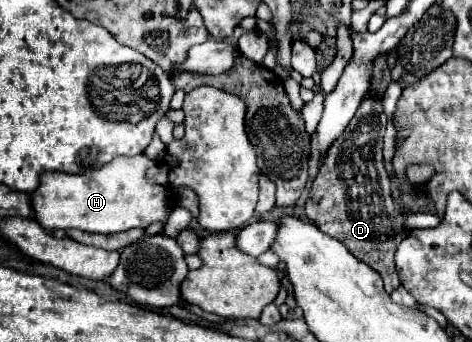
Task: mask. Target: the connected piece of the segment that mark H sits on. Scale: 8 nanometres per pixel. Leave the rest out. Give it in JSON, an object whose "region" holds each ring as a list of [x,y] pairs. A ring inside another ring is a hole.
{"region":[[[145,155],[117,157],[101,169],[69,175],[69,173],[41,173],[37,191],[31,193],[35,221],[47,229],[81,229],[89,233],[119,233],[133,227],[149,227],[155,221],[167,219],[169,201],[173,203],[173,189],[167,183],[169,167],[165,161],[151,161]]]}

